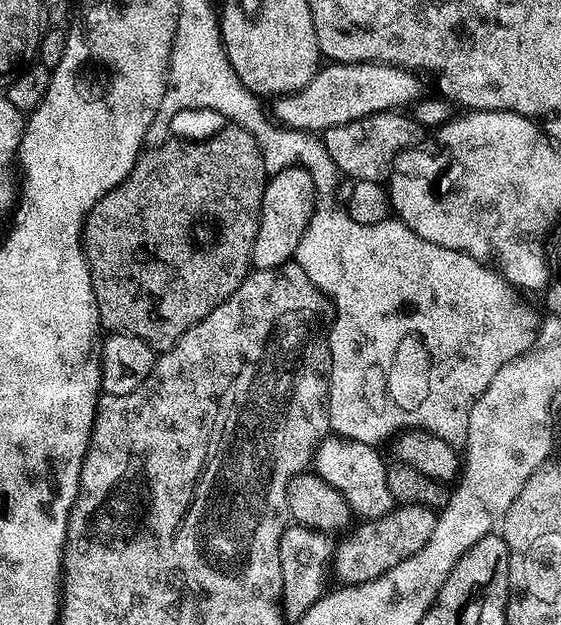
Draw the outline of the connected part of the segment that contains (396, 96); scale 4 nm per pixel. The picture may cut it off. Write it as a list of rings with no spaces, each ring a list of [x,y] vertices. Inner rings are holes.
[[[330,62],[323,65],[302,90],[277,97],[273,101],[272,116],[285,128],[318,134],[334,126],[357,121],[358,118],[411,105],[421,95],[417,80],[417,75],[409,69],[386,64]]]

